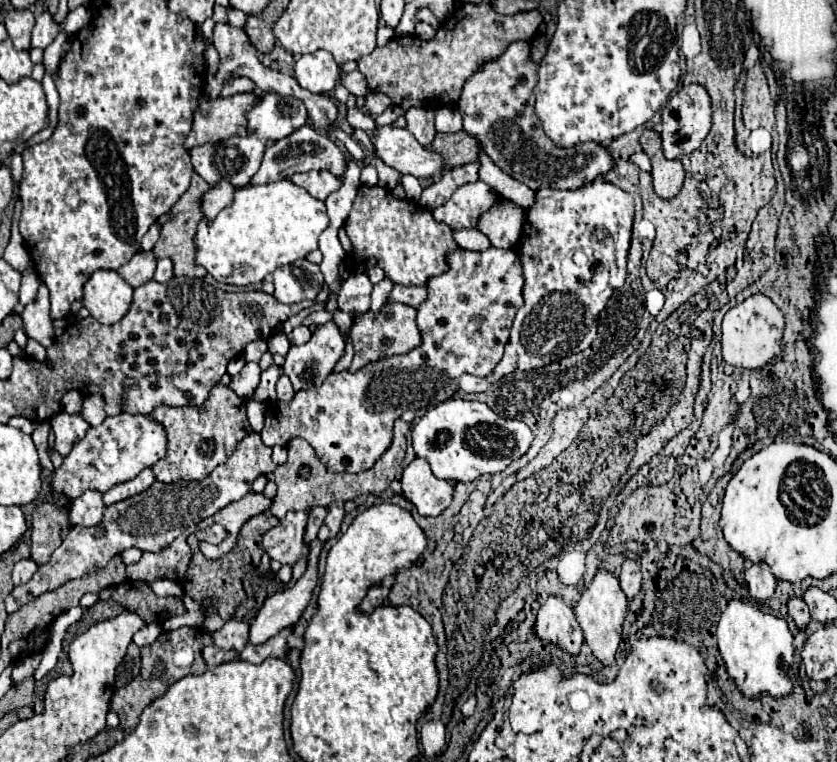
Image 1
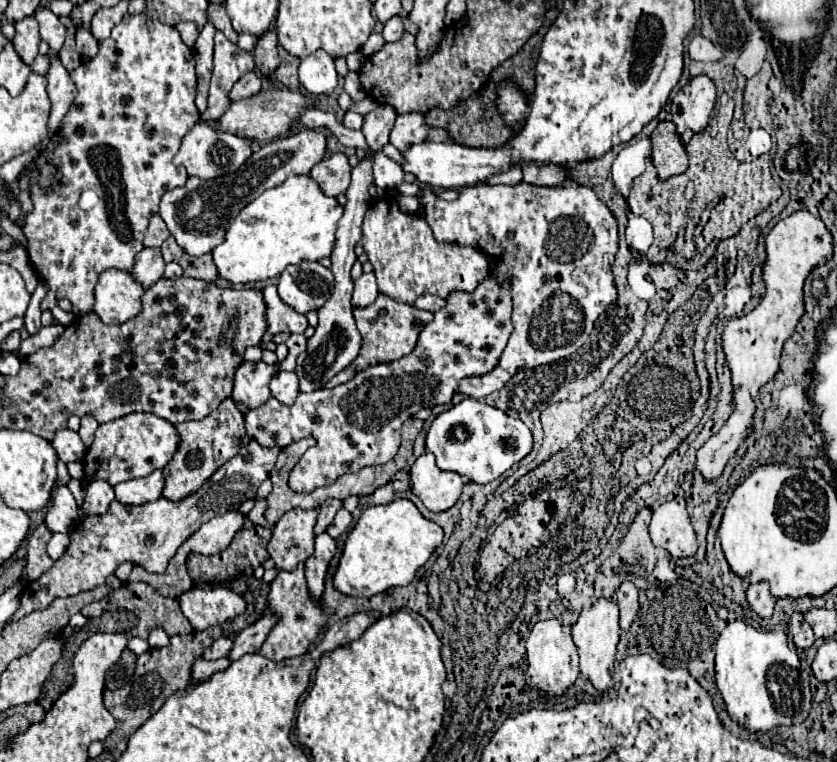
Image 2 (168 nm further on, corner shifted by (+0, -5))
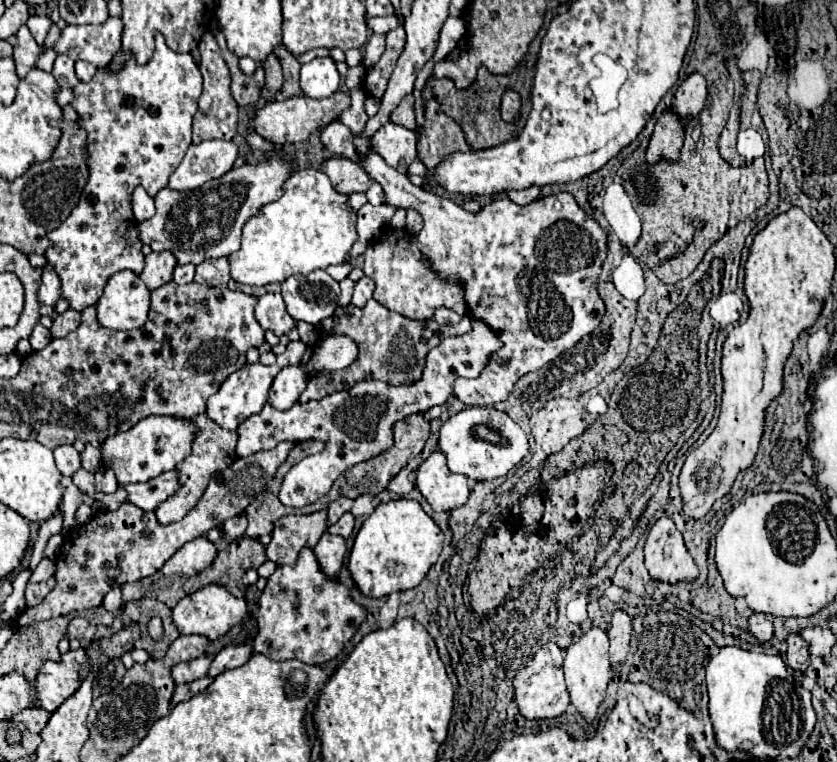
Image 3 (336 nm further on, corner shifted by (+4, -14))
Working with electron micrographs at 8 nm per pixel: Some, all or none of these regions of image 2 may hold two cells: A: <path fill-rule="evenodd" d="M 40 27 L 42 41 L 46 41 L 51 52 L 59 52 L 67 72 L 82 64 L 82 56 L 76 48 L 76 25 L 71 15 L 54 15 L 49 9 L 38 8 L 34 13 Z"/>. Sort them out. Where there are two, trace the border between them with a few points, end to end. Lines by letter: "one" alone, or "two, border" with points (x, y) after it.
A: two, border (58, 17), (58, 20), (65, 27), (65, 38), (59, 52)

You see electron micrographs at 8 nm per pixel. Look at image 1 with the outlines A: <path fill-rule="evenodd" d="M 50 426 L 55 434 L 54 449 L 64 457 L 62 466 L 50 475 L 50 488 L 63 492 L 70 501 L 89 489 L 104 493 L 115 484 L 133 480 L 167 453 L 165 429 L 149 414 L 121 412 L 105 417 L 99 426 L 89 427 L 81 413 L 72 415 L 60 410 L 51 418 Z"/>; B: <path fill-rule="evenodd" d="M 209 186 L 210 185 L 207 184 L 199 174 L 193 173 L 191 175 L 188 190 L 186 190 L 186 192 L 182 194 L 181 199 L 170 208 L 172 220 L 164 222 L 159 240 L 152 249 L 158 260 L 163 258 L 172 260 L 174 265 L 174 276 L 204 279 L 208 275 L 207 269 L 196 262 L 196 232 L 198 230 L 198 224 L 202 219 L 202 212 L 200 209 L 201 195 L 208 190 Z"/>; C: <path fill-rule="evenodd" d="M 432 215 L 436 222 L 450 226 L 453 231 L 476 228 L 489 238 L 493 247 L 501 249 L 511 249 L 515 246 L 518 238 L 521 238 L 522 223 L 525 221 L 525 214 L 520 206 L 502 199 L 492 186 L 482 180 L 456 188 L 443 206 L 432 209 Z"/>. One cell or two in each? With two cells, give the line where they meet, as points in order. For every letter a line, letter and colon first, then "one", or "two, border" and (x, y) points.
A: two, border (89, 427), (83, 437), (63, 456)
B: one
C: two, border (502, 201), (495, 204), (476, 223), (476, 227)

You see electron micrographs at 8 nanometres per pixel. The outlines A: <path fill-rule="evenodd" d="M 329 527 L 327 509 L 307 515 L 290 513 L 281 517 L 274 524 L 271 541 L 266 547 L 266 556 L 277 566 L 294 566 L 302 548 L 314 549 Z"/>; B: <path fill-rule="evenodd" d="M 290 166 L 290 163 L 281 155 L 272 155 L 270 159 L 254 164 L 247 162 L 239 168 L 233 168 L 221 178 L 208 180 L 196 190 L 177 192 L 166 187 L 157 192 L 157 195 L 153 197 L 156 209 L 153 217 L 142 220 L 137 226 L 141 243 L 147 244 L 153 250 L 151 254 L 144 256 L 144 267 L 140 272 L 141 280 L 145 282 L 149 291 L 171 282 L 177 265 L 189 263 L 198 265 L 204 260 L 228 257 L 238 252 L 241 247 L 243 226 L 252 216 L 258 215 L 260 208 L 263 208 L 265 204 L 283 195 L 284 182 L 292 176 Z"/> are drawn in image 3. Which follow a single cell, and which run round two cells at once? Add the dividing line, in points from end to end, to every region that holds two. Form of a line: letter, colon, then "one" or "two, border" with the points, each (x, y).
A: one
B: two, border (153, 251), (168, 249), (178, 264)

